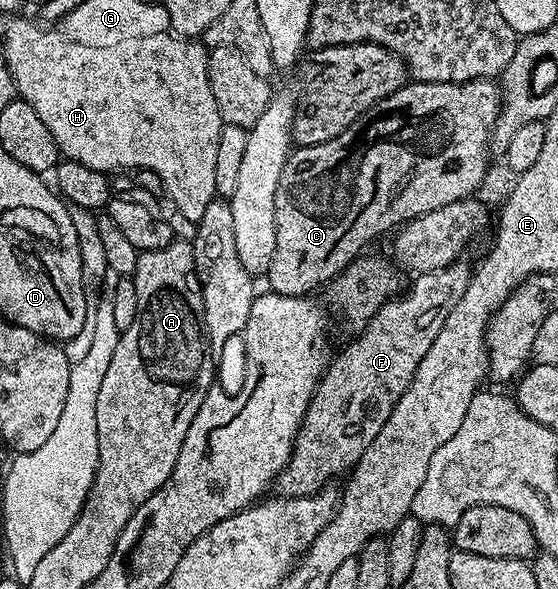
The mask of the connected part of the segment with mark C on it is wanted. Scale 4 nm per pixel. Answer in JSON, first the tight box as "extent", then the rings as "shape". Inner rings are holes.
{"extent":[267,79,501,296],"shape":[[[474,79],[464,83],[421,83],[409,81],[397,93],[377,101],[345,133],[325,141],[321,145],[308,147],[296,146],[287,157],[287,164],[281,173],[281,181],[277,181],[277,197],[275,198],[275,228],[277,229],[277,249],[273,249],[273,265],[269,265],[267,276],[272,292],[276,295],[310,296],[319,286],[330,284],[331,280],[343,272],[355,259],[364,254],[363,246],[374,241],[378,235],[394,232],[396,228],[409,219],[417,219],[420,215],[429,213],[433,209],[441,209],[441,205],[453,205],[458,199],[469,199],[476,194],[475,190],[483,183],[487,175],[487,155],[491,130],[499,116],[501,102],[501,87],[498,82],[490,79]]]}

